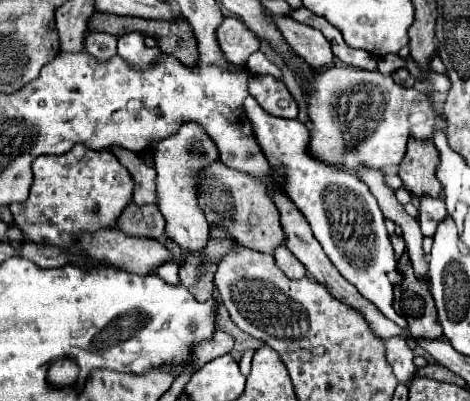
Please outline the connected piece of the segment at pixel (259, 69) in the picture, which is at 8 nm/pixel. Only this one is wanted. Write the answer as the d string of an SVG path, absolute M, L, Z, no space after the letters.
M257 51L257 53L253 53L251 57L249 57L249 61L247 61L247 71L249 73L253 73L253 75L273 75L273 77L277 77L277 79L281 79L281 71L279 71L279 67L277 65L273 65L261 51Z

